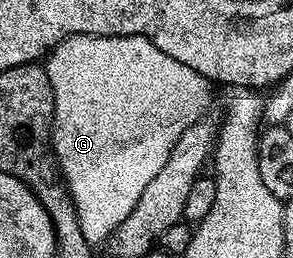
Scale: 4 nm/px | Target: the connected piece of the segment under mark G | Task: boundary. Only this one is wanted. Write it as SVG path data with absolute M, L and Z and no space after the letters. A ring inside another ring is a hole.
M67 37L51 50L45 68L55 92L51 150L75 204L81 235L94 242L95 229L113 231L129 219L129 211L137 207L137 199L141 199L145 187L169 163L177 139L190 125L204 120L203 112L211 105L213 85L193 71L193 67L185 67L185 63L177 63L177 59L165 55L148 37Z

